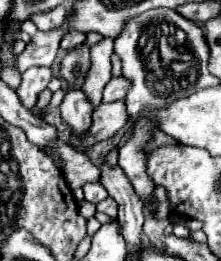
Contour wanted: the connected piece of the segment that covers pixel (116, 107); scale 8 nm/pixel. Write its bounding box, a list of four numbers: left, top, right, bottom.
[70,101,126,151]

